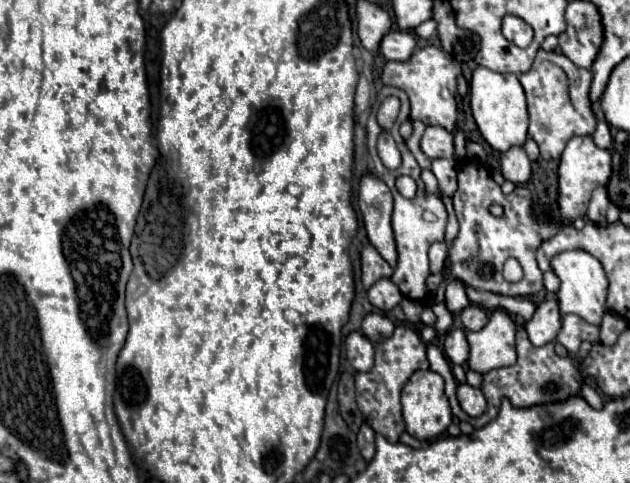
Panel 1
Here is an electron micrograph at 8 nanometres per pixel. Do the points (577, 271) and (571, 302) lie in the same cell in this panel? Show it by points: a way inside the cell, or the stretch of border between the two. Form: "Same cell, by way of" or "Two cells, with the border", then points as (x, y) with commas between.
Same cell, by way of (583, 306)

